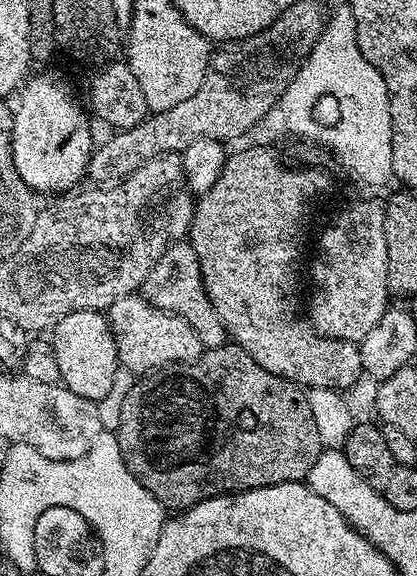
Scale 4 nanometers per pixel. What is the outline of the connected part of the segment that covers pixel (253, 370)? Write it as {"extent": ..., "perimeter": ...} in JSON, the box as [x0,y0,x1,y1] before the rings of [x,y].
{"extent":[115,345,323,513],"perimeter":[[[236,345],[210,347],[192,363],[140,376],[123,401],[115,434],[129,472],[173,513],[187,511],[217,495],[308,480],[311,465],[323,450],[306,388],[267,373]]]}

